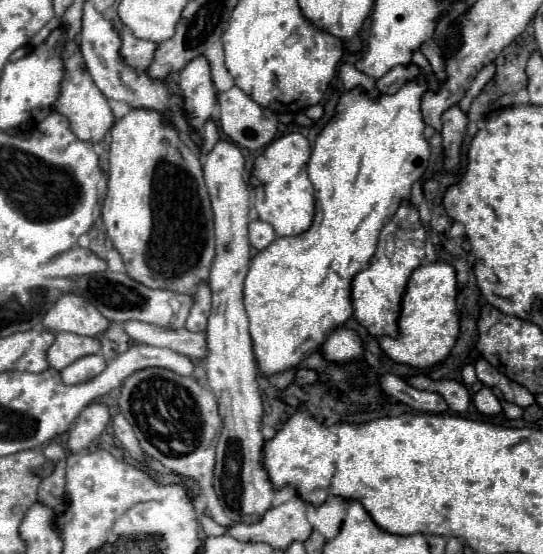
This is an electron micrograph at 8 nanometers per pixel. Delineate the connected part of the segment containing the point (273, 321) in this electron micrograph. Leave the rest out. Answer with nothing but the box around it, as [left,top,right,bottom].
[244,75,430,375]

